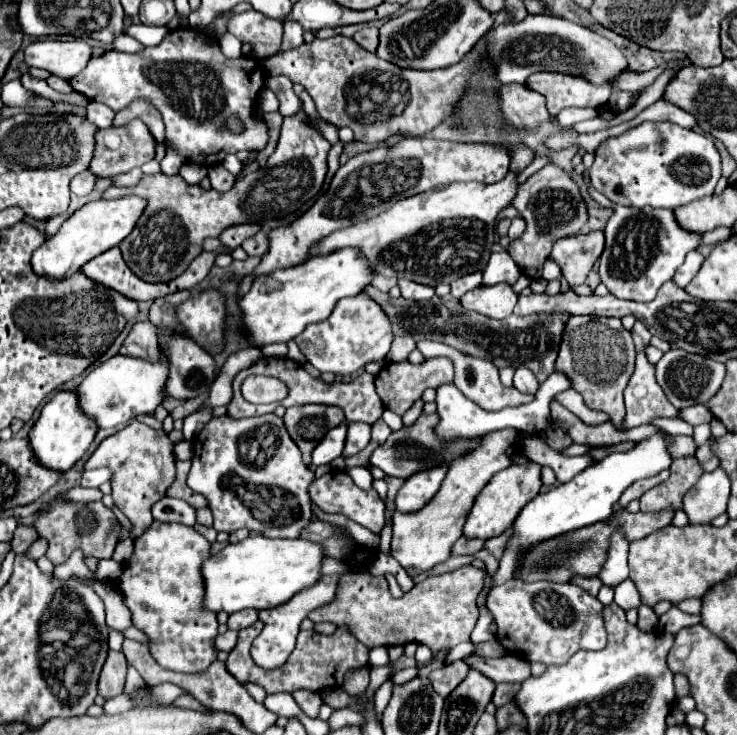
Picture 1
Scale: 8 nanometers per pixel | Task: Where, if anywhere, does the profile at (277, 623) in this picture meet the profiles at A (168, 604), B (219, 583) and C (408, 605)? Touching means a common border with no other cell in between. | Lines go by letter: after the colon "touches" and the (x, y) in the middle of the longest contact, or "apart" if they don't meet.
A: apart
B: touches (292, 596)
C: touches (333, 597)

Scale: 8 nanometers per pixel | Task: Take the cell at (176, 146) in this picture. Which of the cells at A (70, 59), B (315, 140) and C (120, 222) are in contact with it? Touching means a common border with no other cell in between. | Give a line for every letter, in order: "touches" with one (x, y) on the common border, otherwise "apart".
A: touches (82, 70)
B: touches (168, 175)
C: apart

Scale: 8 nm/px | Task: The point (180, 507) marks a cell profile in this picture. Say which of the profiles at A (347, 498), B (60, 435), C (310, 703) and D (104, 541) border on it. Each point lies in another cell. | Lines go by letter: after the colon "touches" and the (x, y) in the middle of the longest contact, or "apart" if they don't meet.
A: apart
B: apart
C: apart
D: apart

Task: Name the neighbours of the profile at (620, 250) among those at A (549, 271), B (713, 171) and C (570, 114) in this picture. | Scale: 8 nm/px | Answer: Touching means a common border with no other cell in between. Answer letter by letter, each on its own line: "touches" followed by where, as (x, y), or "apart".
A: apart
B: touches (644, 206)
C: apart

